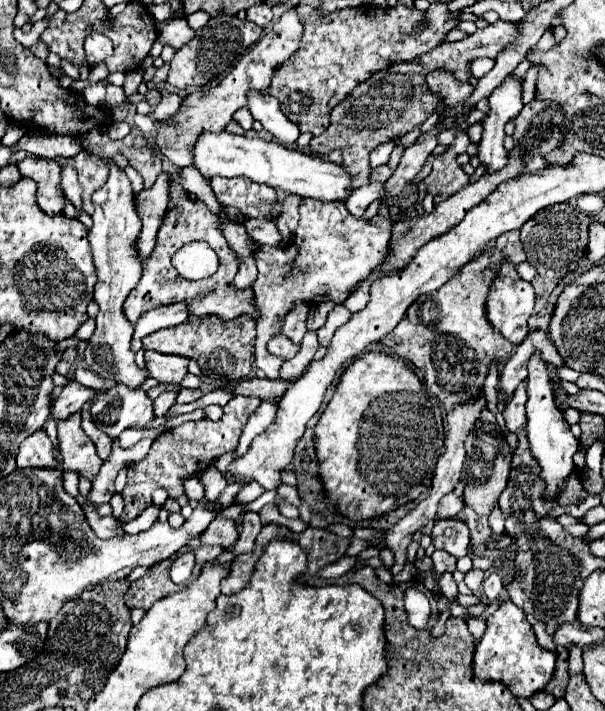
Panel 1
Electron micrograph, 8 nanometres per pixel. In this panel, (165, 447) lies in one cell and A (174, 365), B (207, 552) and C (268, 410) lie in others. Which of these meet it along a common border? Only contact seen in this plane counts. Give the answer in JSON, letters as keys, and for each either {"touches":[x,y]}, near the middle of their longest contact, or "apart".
{"A":"apart","B":"apart","C":{"touches":[245,425]}}

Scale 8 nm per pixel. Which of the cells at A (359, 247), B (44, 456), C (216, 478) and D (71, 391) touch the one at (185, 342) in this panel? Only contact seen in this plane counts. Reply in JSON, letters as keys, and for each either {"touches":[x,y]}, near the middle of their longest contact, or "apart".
{"A":{"touches":[253,343]},"B":"apart","C":"apart","D":"apart"}

